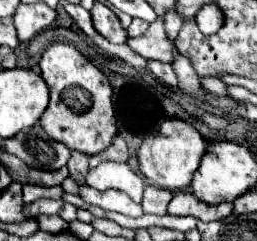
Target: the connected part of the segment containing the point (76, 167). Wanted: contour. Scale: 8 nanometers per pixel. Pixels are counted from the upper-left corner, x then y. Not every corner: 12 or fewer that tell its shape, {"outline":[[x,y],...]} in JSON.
{"outline":[[71,152],[67,168],[73,180],[85,184],[89,156]]}

